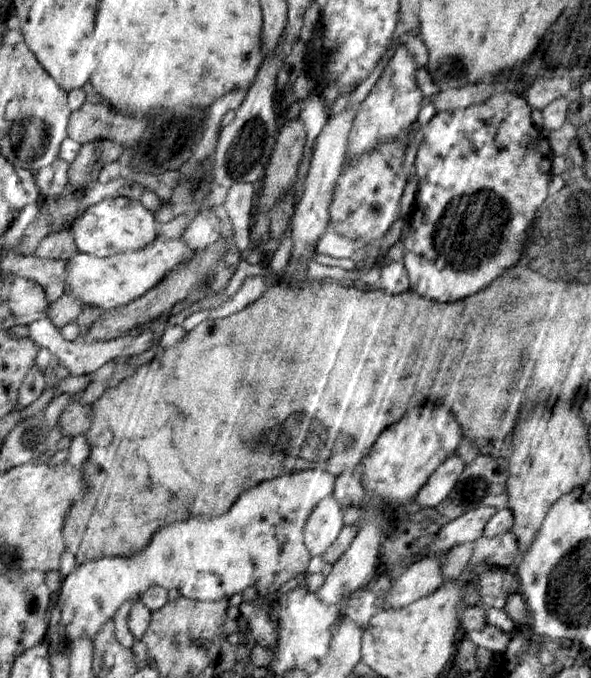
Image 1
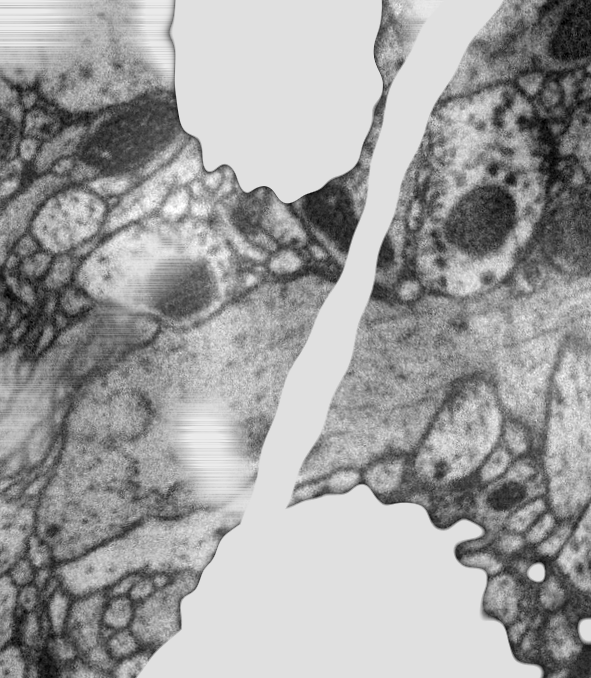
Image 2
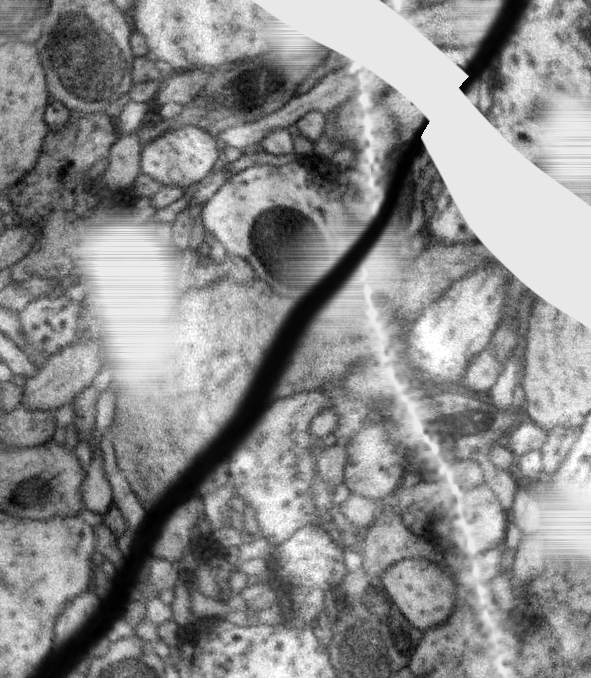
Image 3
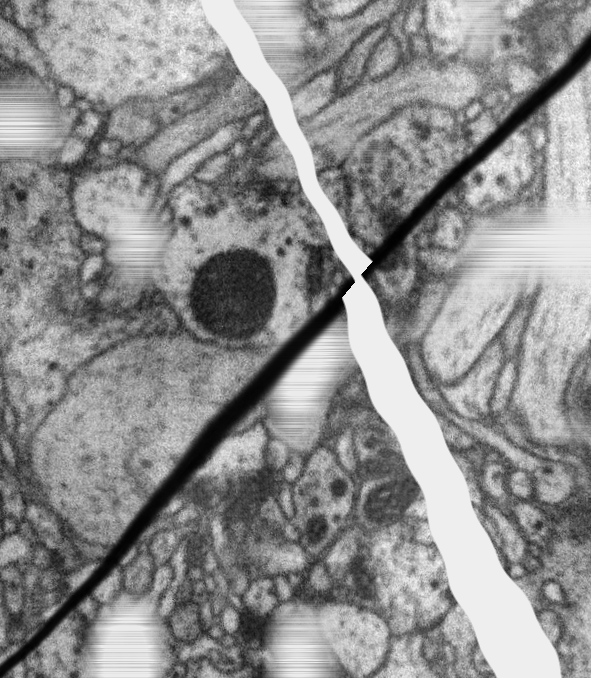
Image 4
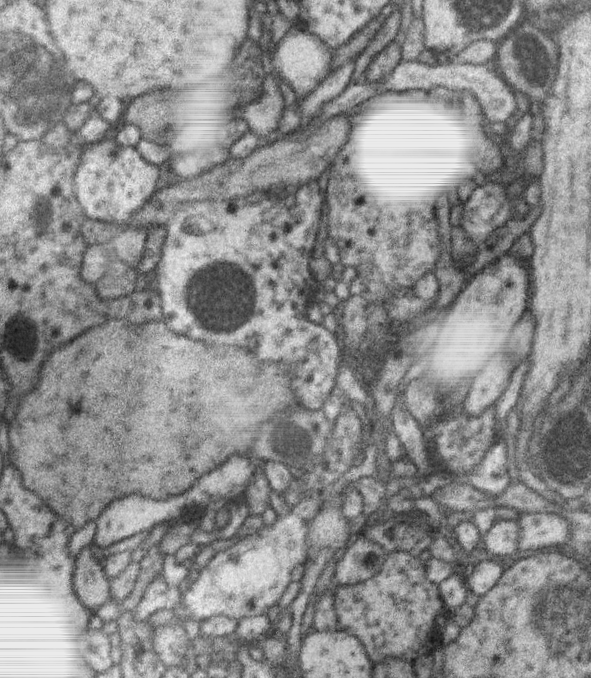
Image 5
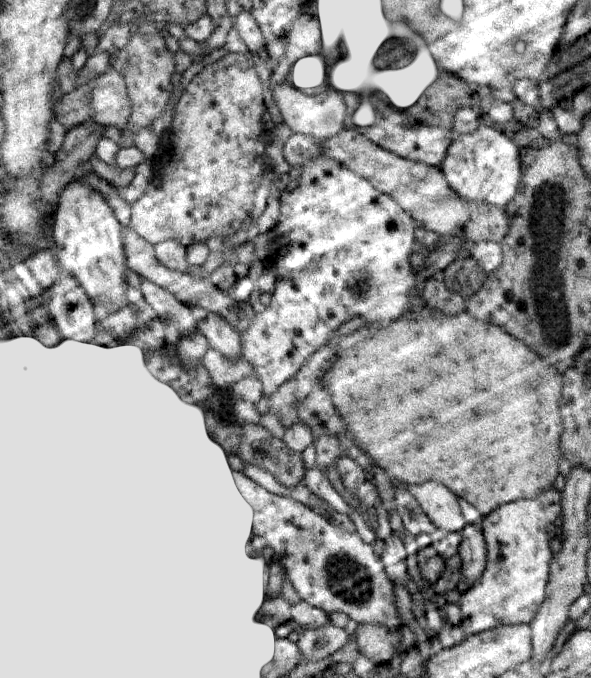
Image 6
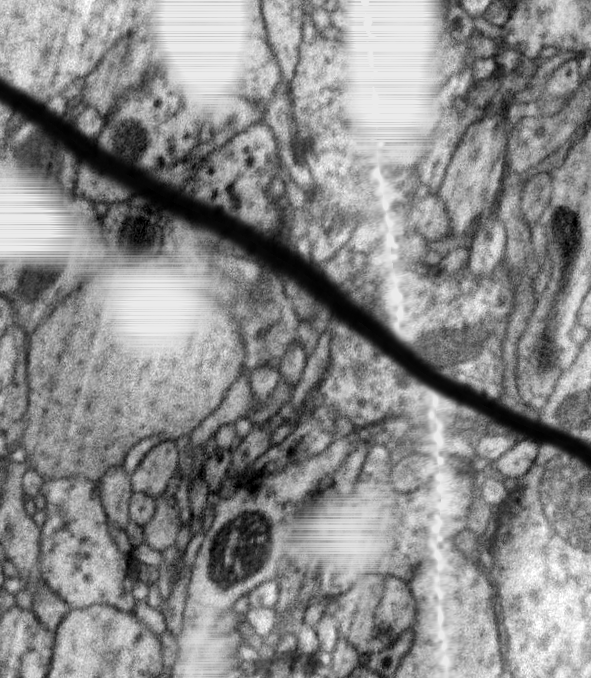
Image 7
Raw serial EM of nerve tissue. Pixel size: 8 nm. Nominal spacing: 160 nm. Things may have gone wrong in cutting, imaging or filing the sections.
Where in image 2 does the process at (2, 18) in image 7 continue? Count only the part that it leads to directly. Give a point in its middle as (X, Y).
(122, 22)

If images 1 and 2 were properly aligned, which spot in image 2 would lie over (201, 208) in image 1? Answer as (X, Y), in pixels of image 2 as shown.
(170, 203)

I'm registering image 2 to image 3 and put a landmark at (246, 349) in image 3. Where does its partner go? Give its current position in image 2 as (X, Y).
(156, 391)

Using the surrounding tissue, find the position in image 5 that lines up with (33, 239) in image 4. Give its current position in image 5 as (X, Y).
(35, 222)

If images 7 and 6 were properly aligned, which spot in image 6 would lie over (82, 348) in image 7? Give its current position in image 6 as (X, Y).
(510, 381)

